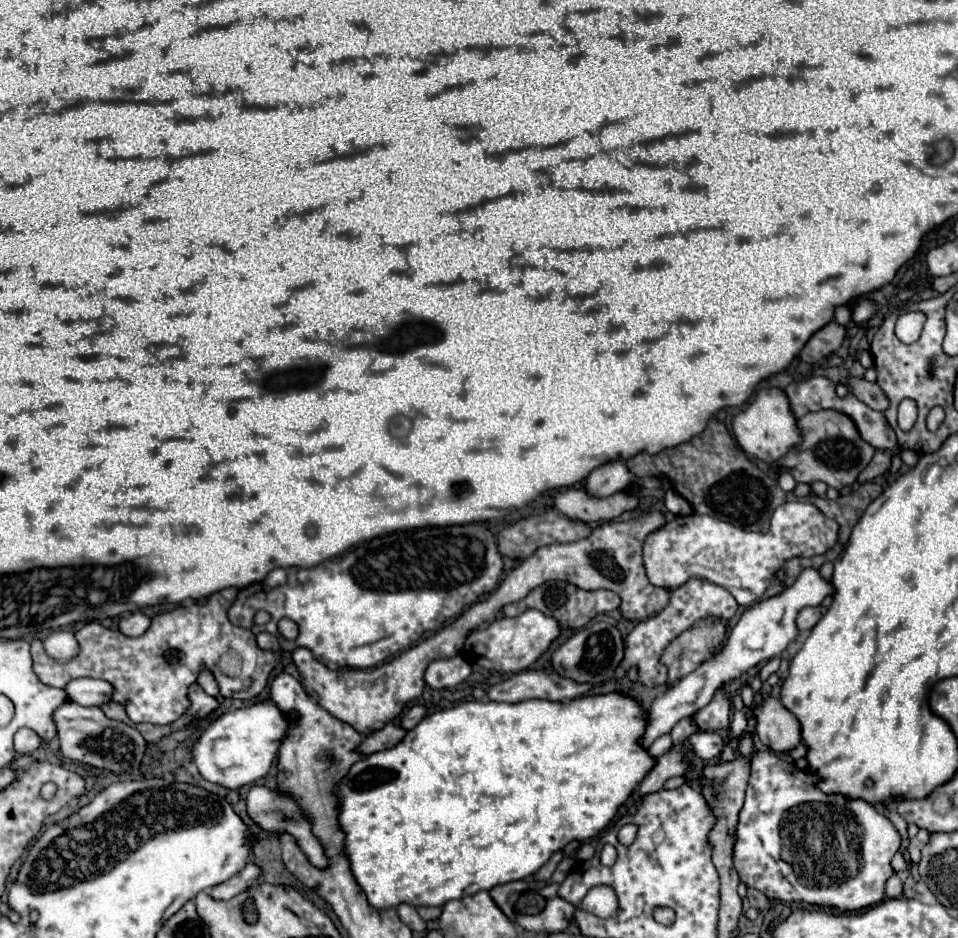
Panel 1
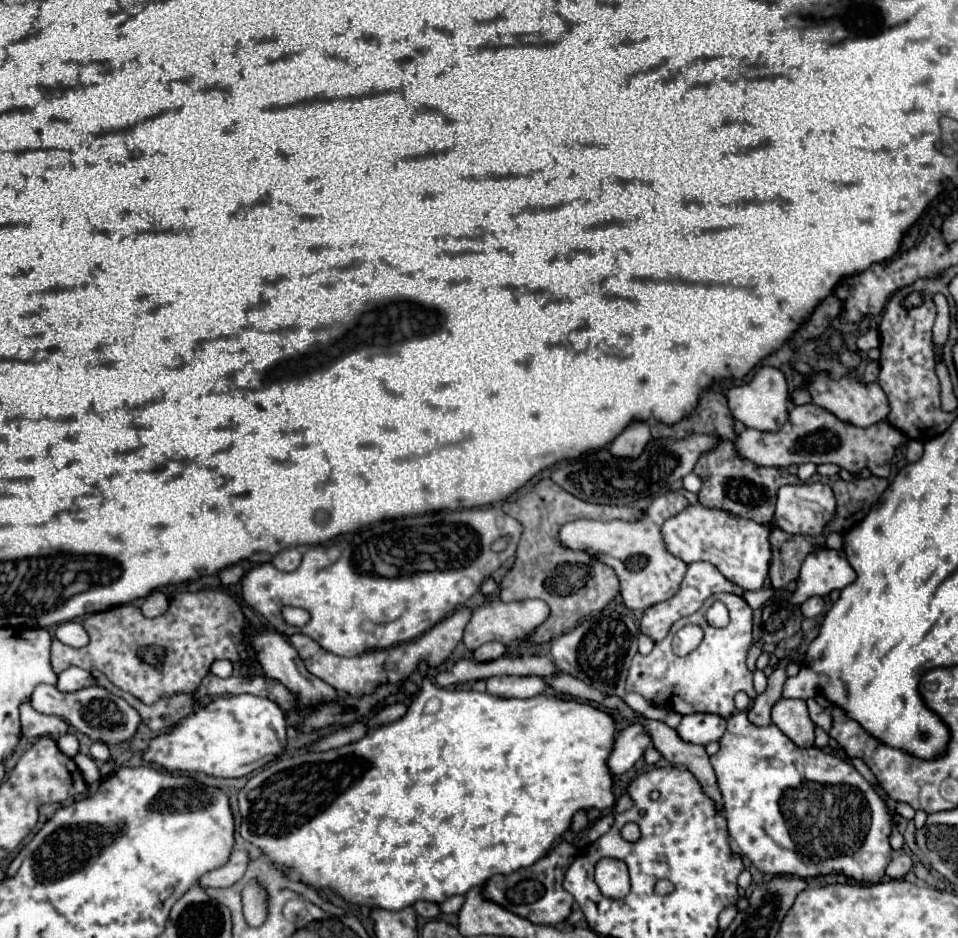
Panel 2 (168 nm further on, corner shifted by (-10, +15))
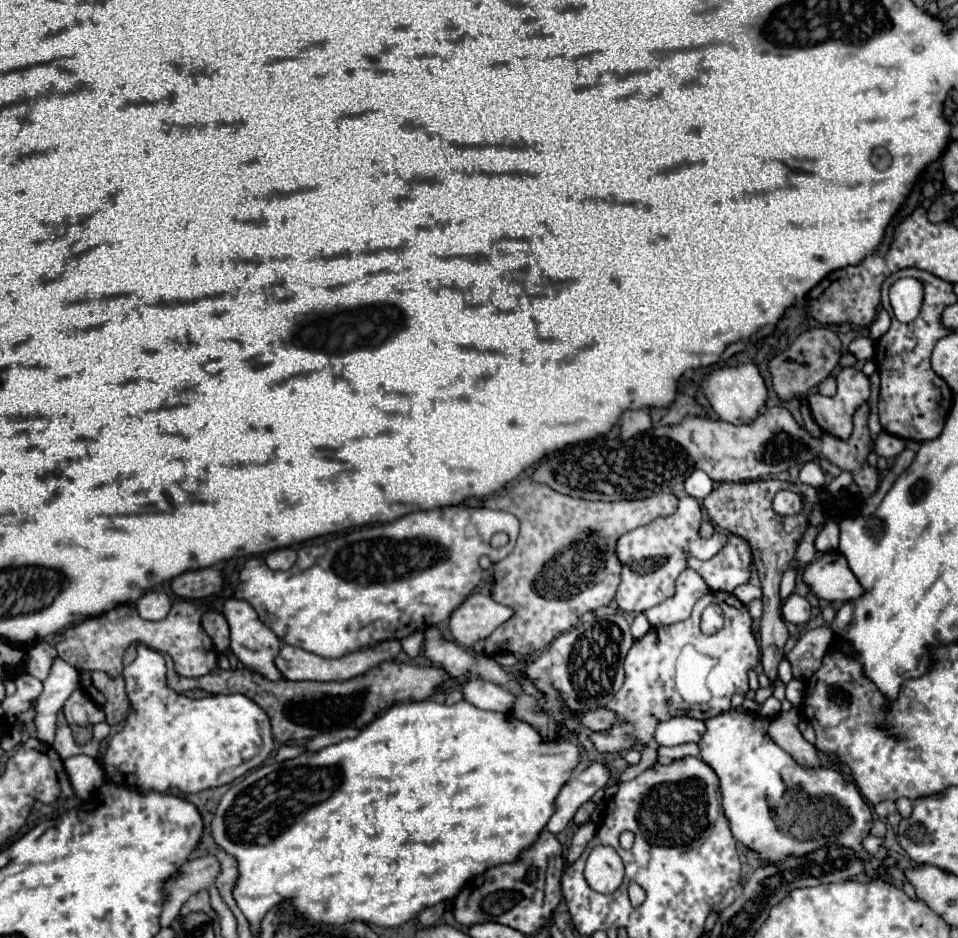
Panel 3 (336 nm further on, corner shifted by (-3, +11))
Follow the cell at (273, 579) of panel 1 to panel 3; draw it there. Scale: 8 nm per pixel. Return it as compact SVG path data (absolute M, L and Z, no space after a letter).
M284 547L284 549L274 549L270 553L266 553L264 557L266 565L270 569L280 569L280 571L286 571L290 569L294 563L296 563L296 551L292 547Z

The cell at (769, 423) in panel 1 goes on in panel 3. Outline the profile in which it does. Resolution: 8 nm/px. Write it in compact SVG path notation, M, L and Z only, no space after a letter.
M738 363L738 365L724 365L716 367L710 375L706 375L702 389L714 409L714 413L728 423L740 425L750 423L766 403L766 385L760 377L760 371L752 363Z

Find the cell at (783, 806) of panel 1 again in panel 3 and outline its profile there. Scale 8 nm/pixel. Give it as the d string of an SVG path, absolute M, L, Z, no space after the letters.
M732 709L704 723L706 731L698 741L700 757L720 777L724 813L740 843L758 851L768 863L782 861L790 853L800 857L822 845L850 847L860 859L870 859L862 849L862 839L872 827L870 807L840 771L798 765L768 737L768 719L754 713Z

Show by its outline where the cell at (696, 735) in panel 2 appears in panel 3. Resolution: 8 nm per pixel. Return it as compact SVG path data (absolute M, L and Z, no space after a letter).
M672 717L668 721L662 721L656 727L654 733L654 741L658 745L666 745L666 747L674 747L674 745L682 745L682 743L698 743L700 737L704 735L704 721L700 719L692 719L692 717Z

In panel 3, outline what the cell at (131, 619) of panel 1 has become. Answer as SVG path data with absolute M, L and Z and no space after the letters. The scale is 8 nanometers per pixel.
M148 591L144 593L138 601L136 601L138 613L142 619L150 619L150 621L160 621L168 615L172 601L166 593L158 593L158 591Z

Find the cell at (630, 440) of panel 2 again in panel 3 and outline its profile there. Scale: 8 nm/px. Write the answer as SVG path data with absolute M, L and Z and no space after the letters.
M628 409L628 411L622 415L620 439L630 439L630 437L634 437L636 433L646 431L646 429L650 429L650 427L652 427L652 419L650 419L648 409L638 409L638 411Z

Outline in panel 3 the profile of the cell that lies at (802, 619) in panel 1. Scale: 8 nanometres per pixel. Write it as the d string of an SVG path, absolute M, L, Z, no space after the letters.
M792 593L786 601L784 601L784 607L782 607L782 619L788 621L788 623L796 623L796 625L804 625L810 617L810 603Z

